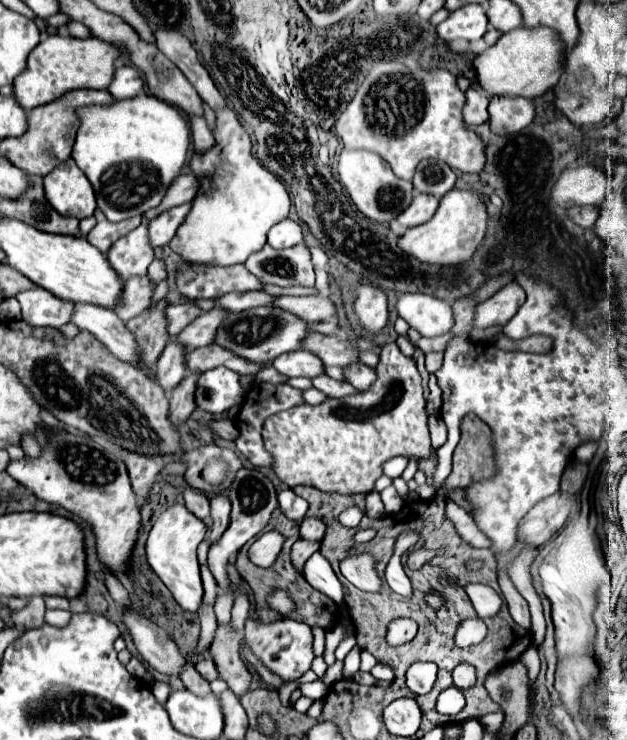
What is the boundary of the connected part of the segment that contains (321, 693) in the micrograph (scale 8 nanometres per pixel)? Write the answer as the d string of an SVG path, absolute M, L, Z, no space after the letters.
M315 680L315 682L311 682L311 684L301 684L299 688L301 688L303 696L313 698L313 700L323 700L323 698L327 696L327 690L329 690L321 680Z

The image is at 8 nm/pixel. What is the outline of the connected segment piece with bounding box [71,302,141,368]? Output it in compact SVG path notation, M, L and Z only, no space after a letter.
M77 302L77 304L73 304L71 322L79 330L91 332L119 360L125 360L125 362L141 368L139 358L137 358L135 336L125 328L125 324L115 316L113 310L95 306L95 304Z

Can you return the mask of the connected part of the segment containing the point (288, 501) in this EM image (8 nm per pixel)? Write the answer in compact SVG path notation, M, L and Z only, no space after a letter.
M283 490L283 492L279 492L279 508L283 510L283 514L285 516L289 516L289 518L293 518L293 520L301 520L303 516L305 516L305 512L307 512L307 500L303 500L303 498L299 498L293 490Z

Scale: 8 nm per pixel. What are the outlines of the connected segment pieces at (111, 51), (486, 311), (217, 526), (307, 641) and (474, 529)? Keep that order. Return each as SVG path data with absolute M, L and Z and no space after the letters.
M53 34L47 40L39 42L37 48L33 48L31 56L27 58L27 68L15 78L13 96L23 104L23 108L33 110L77 88L107 90L107 86L113 82L113 72L115 72L113 62L121 56L121 52L123 50L119 46L103 42L95 36L79 40L73 36Z
M517 282L505 284L497 294L493 294L489 300L481 302L475 308L473 328L505 326L507 320L515 316L515 312L523 302L525 302L525 290Z
M213 494L213 496L211 496L213 528L211 528L211 532L209 532L209 540L211 540L211 542L219 540L221 532L227 530L227 526L229 526L229 512L231 512L231 502L227 500L227 496Z
M283 618L275 624L257 624L255 620L247 620L245 622L245 642L255 652L255 656L263 660L263 664L271 672L279 674L285 680L299 680L311 668L311 662L315 658L311 628L291 618Z
M447 500L447 518L451 518L459 536L463 540L467 540L471 546L475 546L475 548L489 548L491 546L489 538L479 530L475 520L461 506L457 506L453 500Z

